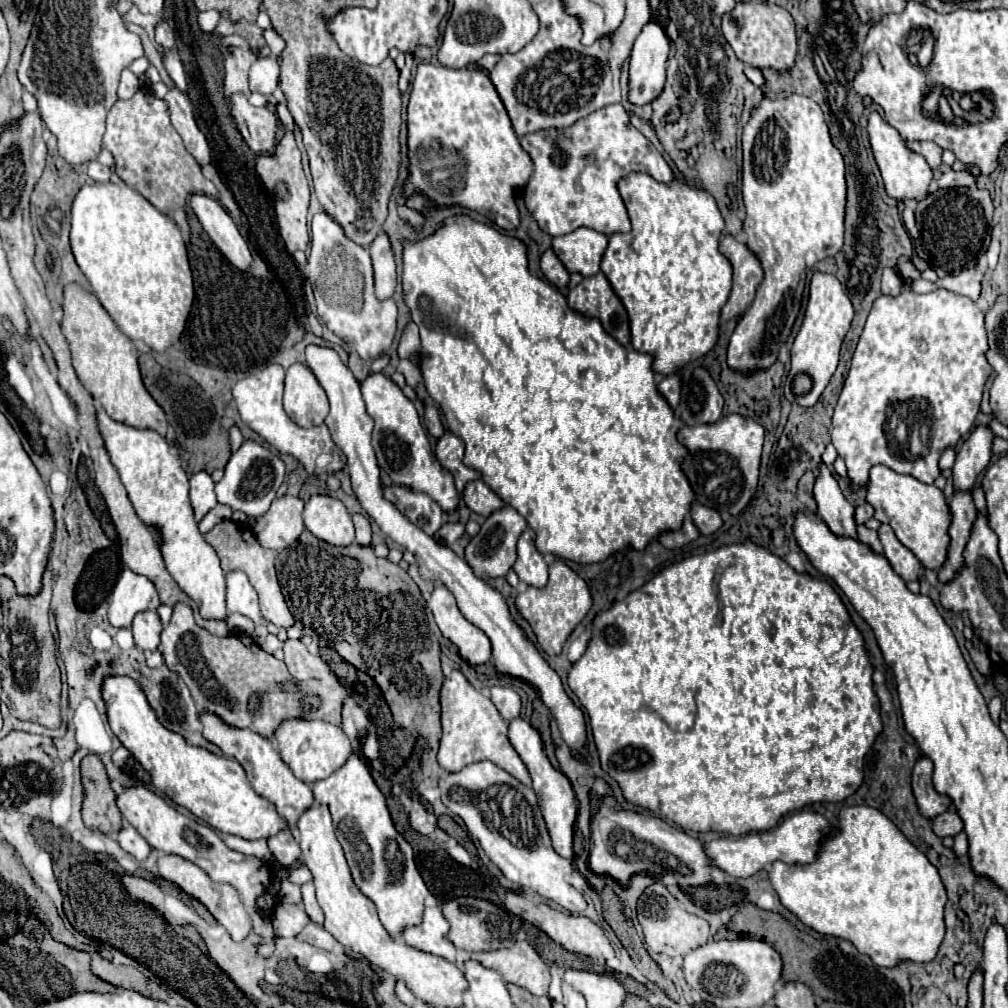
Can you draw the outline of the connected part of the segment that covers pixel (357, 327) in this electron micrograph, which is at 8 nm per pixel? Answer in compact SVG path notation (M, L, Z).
M315 213L313 215L313 225L311 225L311 255L307 259L307 271L309 271L309 281L313 285L315 301L317 301L317 313L321 321L345 343L349 343L361 359L375 359L381 353L389 349L389 345L395 339L395 329L397 329L397 305L393 299L377 299L375 289L373 289L373 267L371 267L371 255L365 247L359 243L351 241L345 235L345 229L327 213Z

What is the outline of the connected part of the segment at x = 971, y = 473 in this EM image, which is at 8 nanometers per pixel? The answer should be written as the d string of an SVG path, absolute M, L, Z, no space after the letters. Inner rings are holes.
M987 425L975 427L965 443L959 445L957 459L953 465L953 483L955 489L971 491L977 475L989 465L995 433Z

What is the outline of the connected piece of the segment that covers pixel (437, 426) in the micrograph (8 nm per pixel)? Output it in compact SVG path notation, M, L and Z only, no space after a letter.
M427 405L427 407L425 407L425 417L423 417L423 421L425 421L425 425L427 425L427 431L429 431L435 439L439 439L439 437L445 433L437 407Z

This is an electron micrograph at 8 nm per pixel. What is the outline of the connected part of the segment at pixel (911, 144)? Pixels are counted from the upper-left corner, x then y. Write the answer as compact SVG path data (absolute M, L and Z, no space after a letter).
M907 141L905 143L907 149L911 149L913 153L919 153L921 157L925 157L925 161L929 163L931 169L937 169L941 165L941 153L943 149L937 143L927 143L927 141Z

